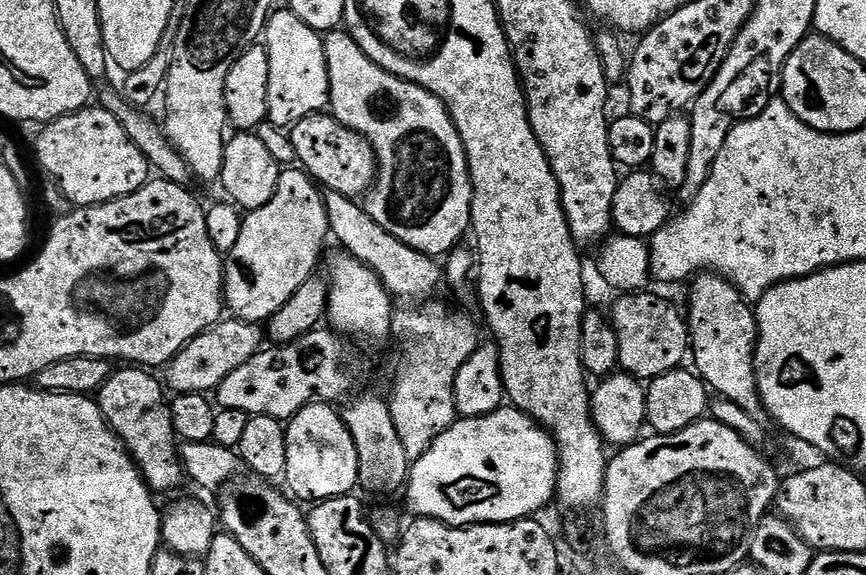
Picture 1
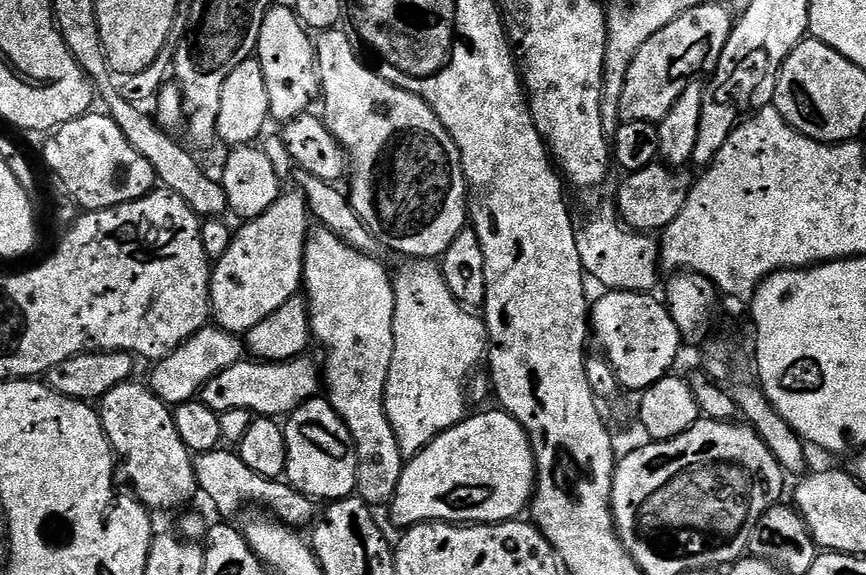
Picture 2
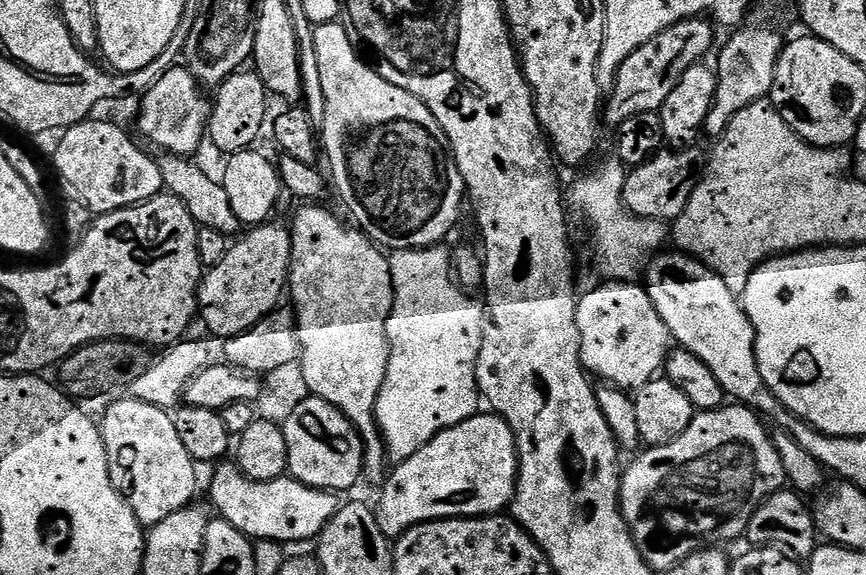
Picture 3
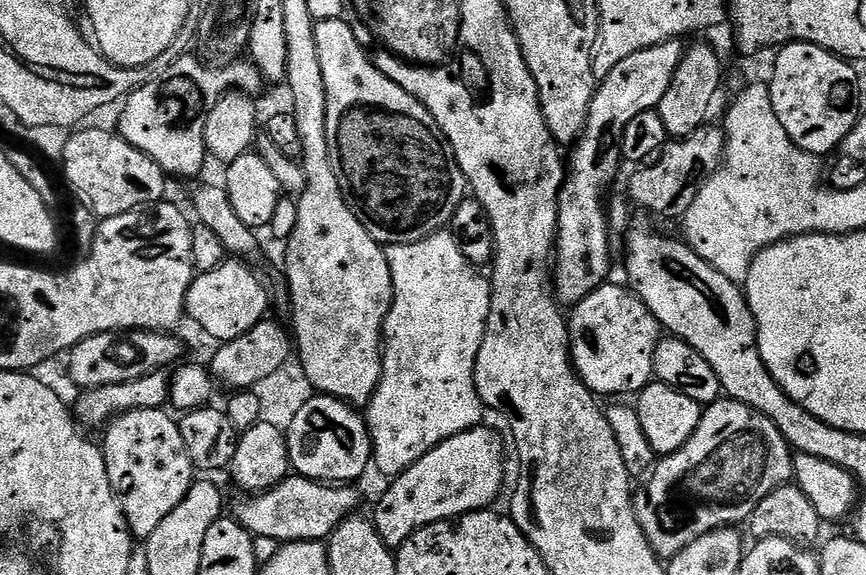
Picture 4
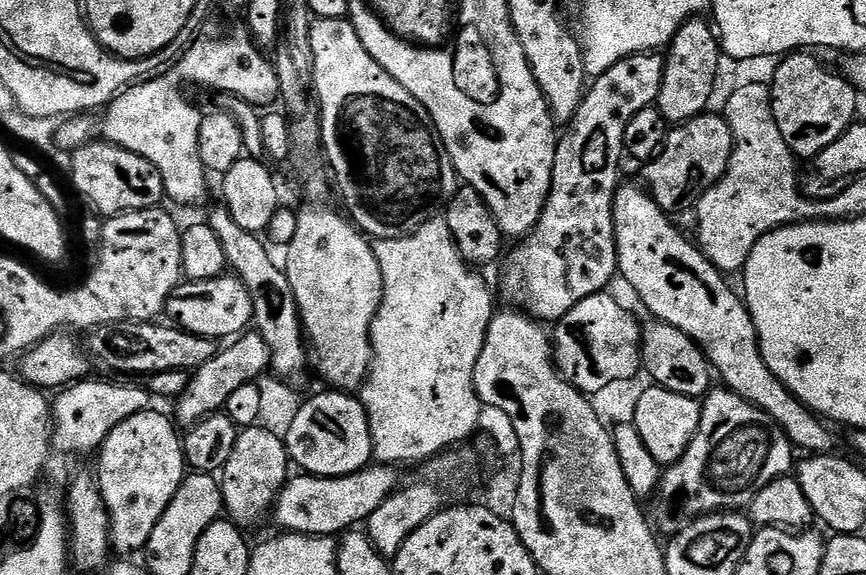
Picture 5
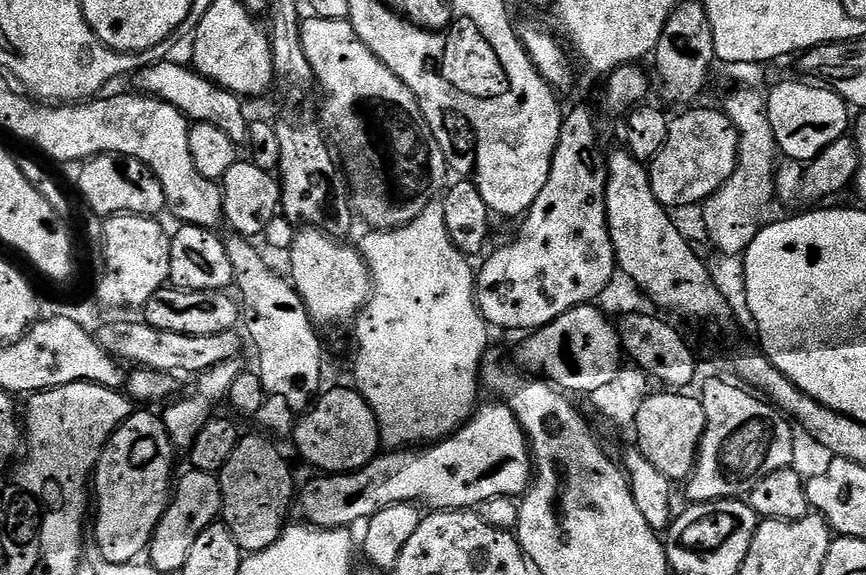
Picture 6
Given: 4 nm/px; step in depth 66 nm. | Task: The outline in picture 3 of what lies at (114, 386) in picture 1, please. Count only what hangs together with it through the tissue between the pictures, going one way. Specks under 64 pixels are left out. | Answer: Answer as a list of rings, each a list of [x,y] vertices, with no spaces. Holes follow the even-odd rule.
[[[131,398],[115,400],[100,424],[112,485],[126,497],[138,522],[151,526],[195,501],[198,465],[186,454],[176,421],[165,409]]]

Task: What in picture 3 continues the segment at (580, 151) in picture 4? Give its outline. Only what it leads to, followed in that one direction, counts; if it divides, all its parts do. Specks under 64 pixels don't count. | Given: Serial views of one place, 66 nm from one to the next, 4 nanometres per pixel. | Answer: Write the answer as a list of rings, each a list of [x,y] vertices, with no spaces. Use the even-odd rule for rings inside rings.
[[[704,18],[683,20],[681,24],[670,26],[638,50],[634,50],[634,54],[627,56],[616,72],[616,81],[611,92],[607,93],[606,103],[602,108],[603,123],[619,126],[631,116],[647,112],[659,113],[662,102],[670,98],[670,90],[674,90],[682,74],[690,65],[703,61],[704,55],[711,50],[711,27],[713,25]]]

